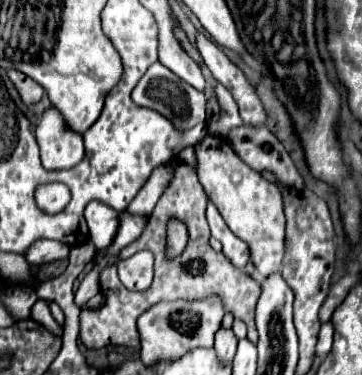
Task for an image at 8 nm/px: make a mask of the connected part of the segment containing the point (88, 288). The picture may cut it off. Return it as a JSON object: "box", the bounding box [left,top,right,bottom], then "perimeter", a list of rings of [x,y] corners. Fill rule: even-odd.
{"box":[75,261,103,307],"perimeter":[[[97,261],[97,265],[93,267],[93,271],[81,281],[77,293],[75,293],[75,305],[83,307],[85,301],[89,301],[95,293],[99,293],[99,271],[103,269],[103,261]]]}

